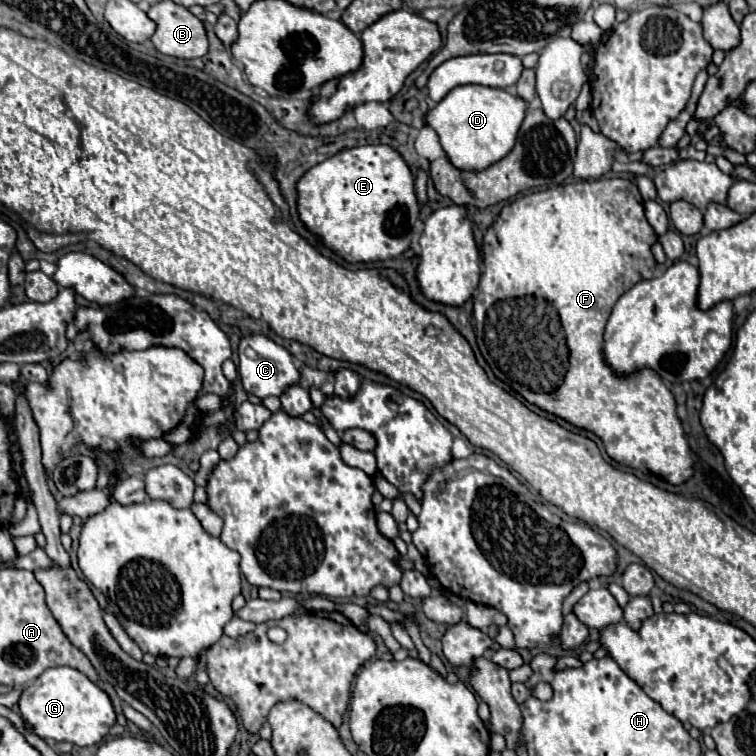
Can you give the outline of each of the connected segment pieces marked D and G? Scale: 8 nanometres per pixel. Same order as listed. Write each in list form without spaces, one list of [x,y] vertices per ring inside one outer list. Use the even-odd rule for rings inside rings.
[[[456,86],[442,98],[436,108],[432,108],[424,122],[438,134],[440,144],[448,160],[466,172],[482,172],[500,158],[504,158],[514,142],[518,128],[524,120],[526,102],[518,96],[512,96],[498,88],[488,86]]]
[[[54,666],[44,670],[44,674],[22,690],[18,708],[22,720],[32,726],[36,736],[44,740],[70,742],[76,746],[92,746],[100,742],[116,722],[108,694],[70,666]]]

